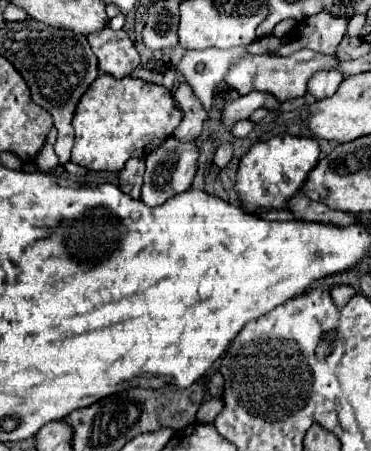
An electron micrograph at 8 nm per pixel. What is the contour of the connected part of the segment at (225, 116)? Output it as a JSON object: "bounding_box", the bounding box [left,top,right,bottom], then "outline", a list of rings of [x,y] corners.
{"bounding_box":[220,92,278,128],"outline":[[[250,92],[248,96],[242,96],[238,100],[232,102],[224,102],[222,110],[220,110],[220,122],[224,128],[232,128],[238,120],[246,120],[254,110],[258,110],[260,106],[268,106],[268,108],[278,108],[278,100],[272,100],[270,94],[262,94],[262,92]]]}

